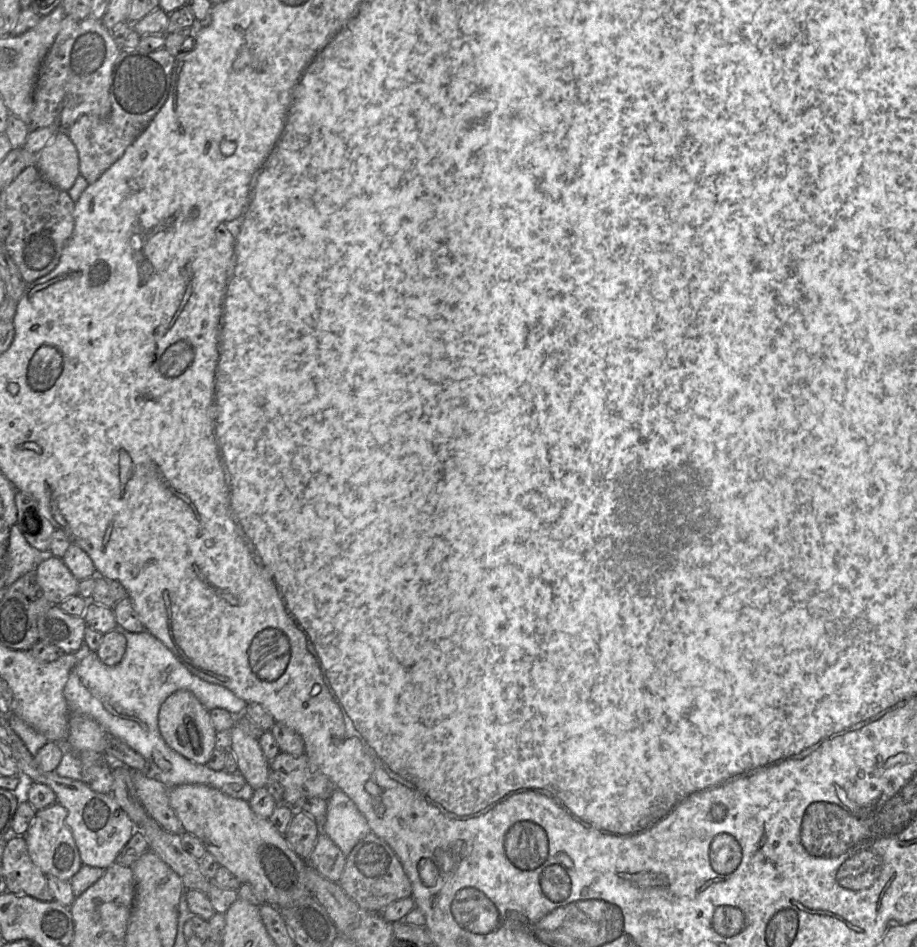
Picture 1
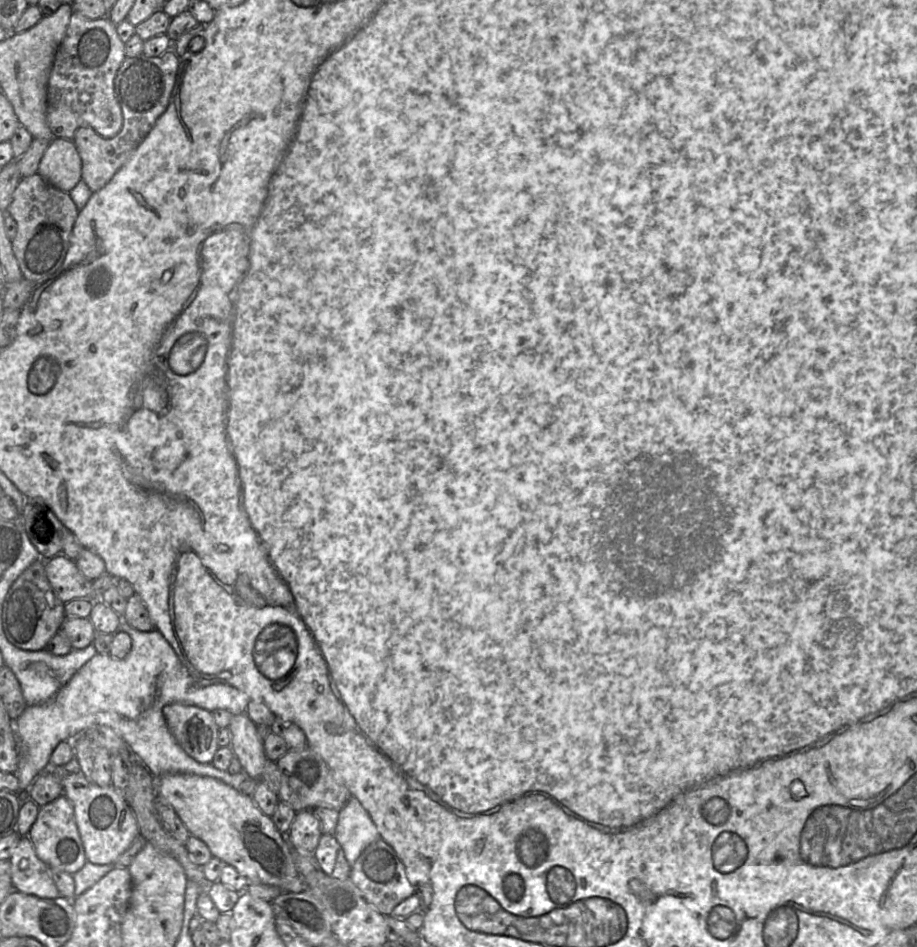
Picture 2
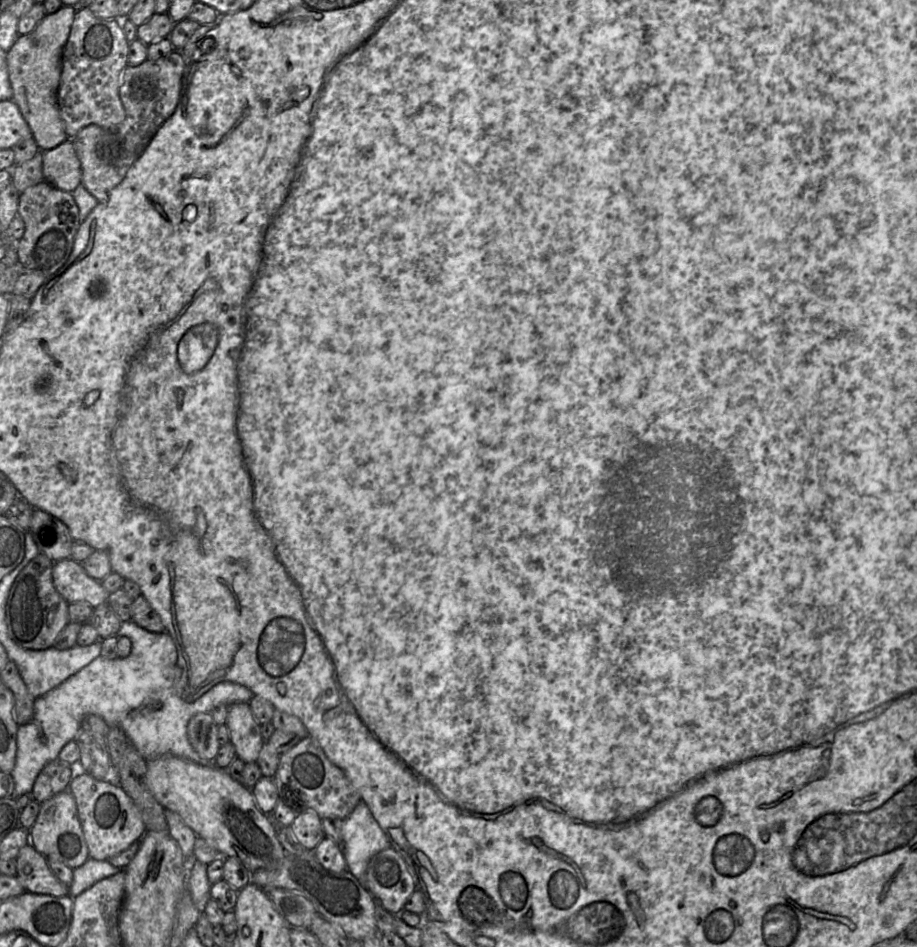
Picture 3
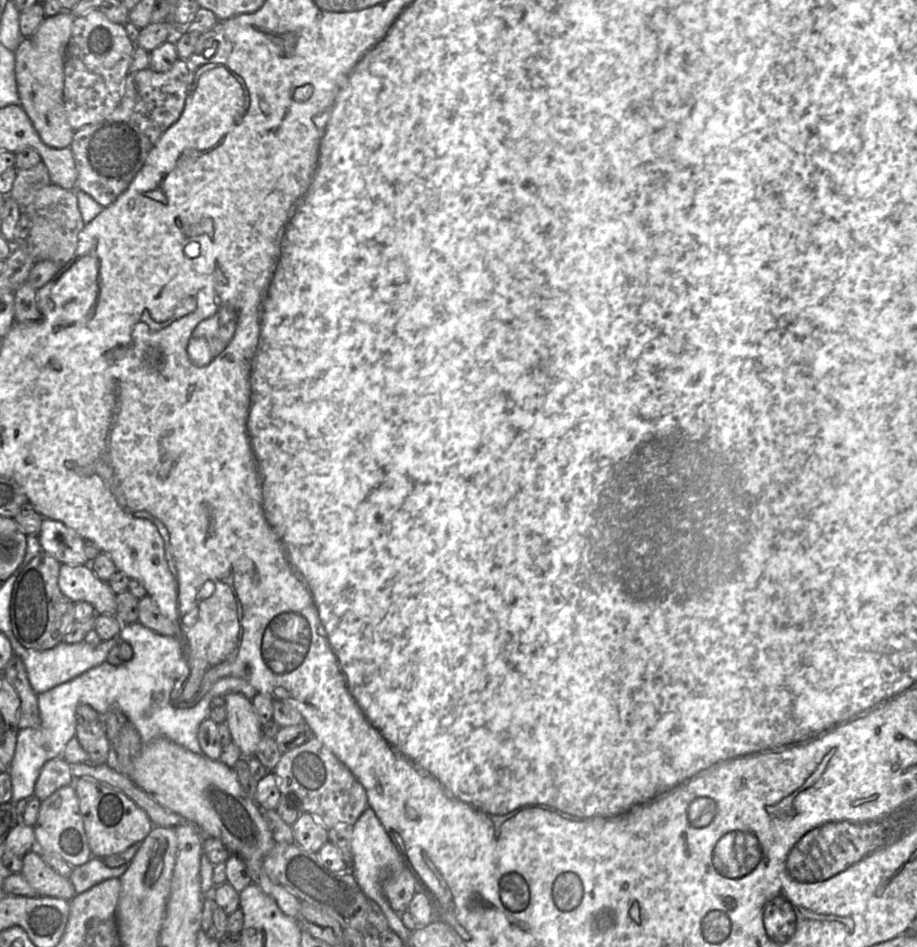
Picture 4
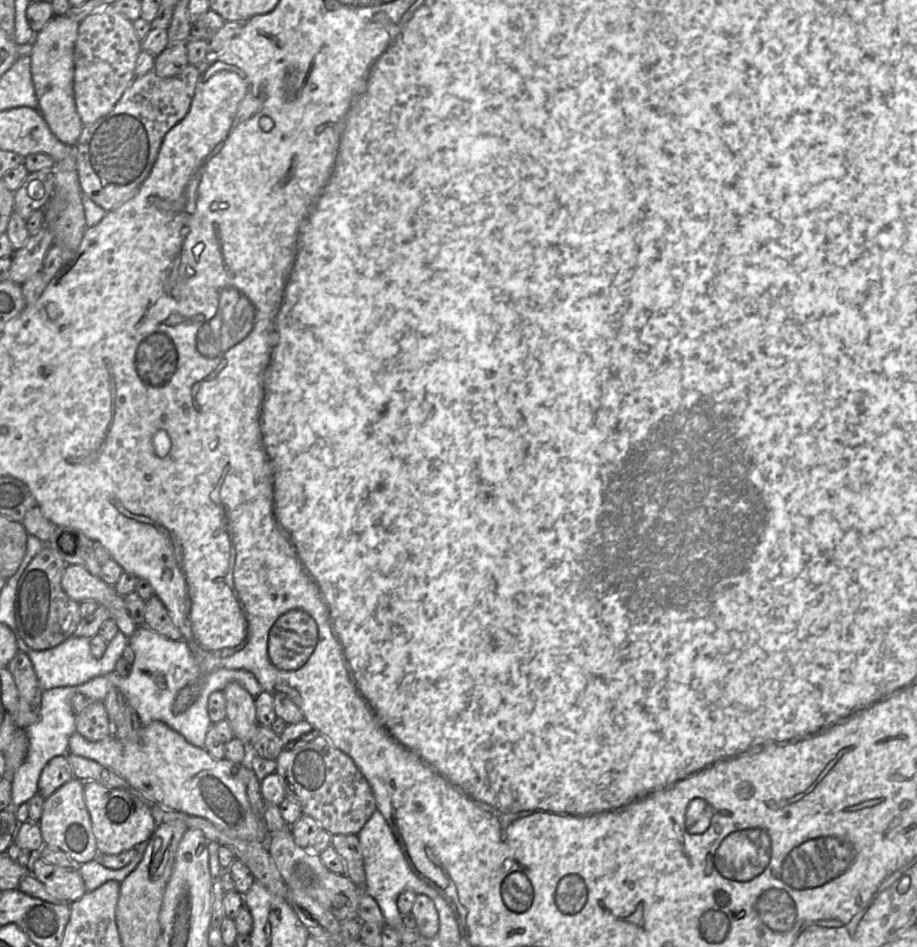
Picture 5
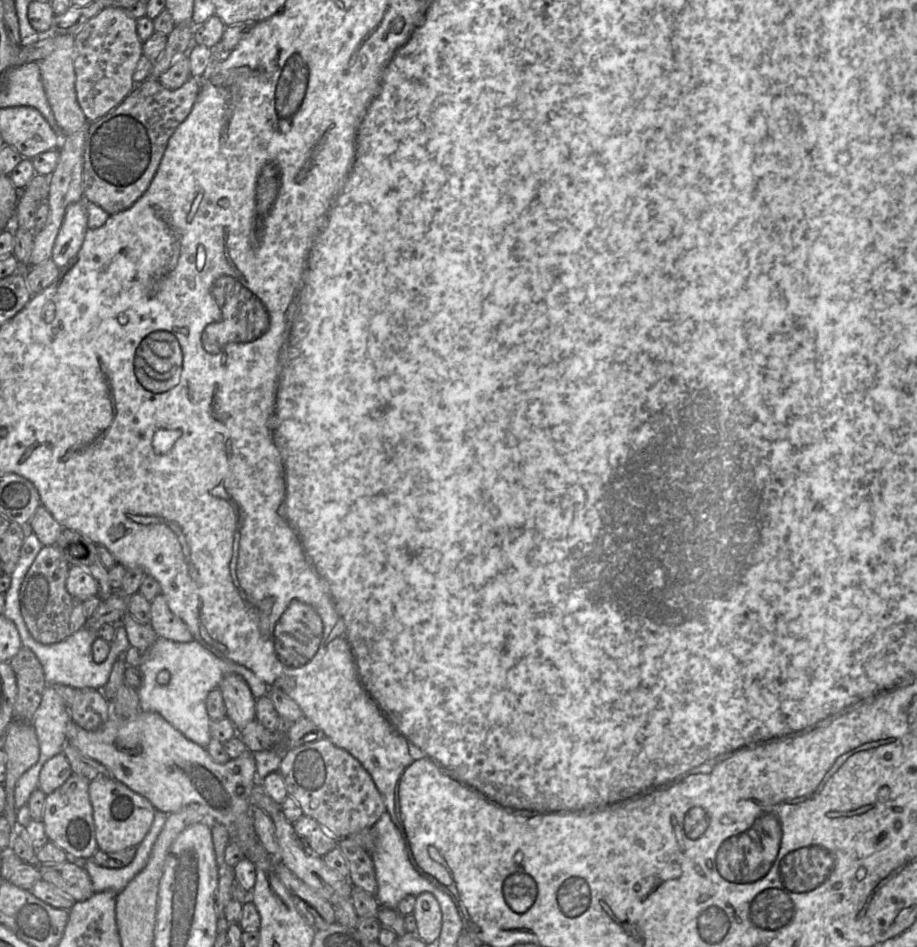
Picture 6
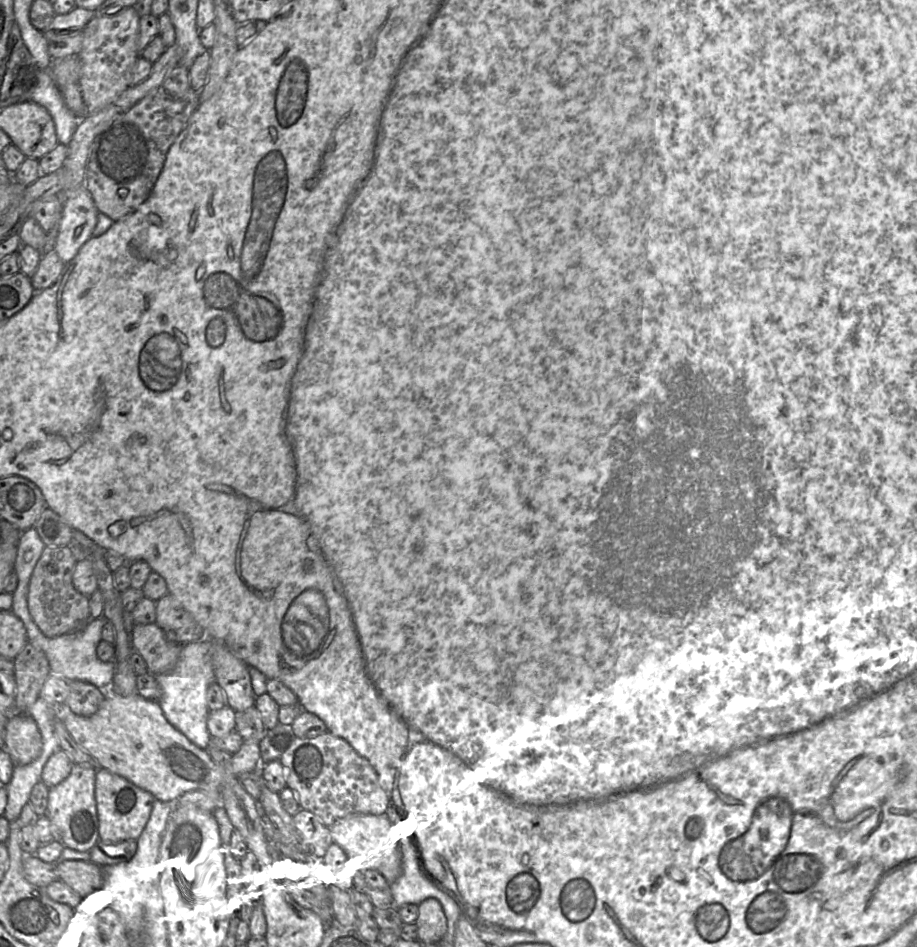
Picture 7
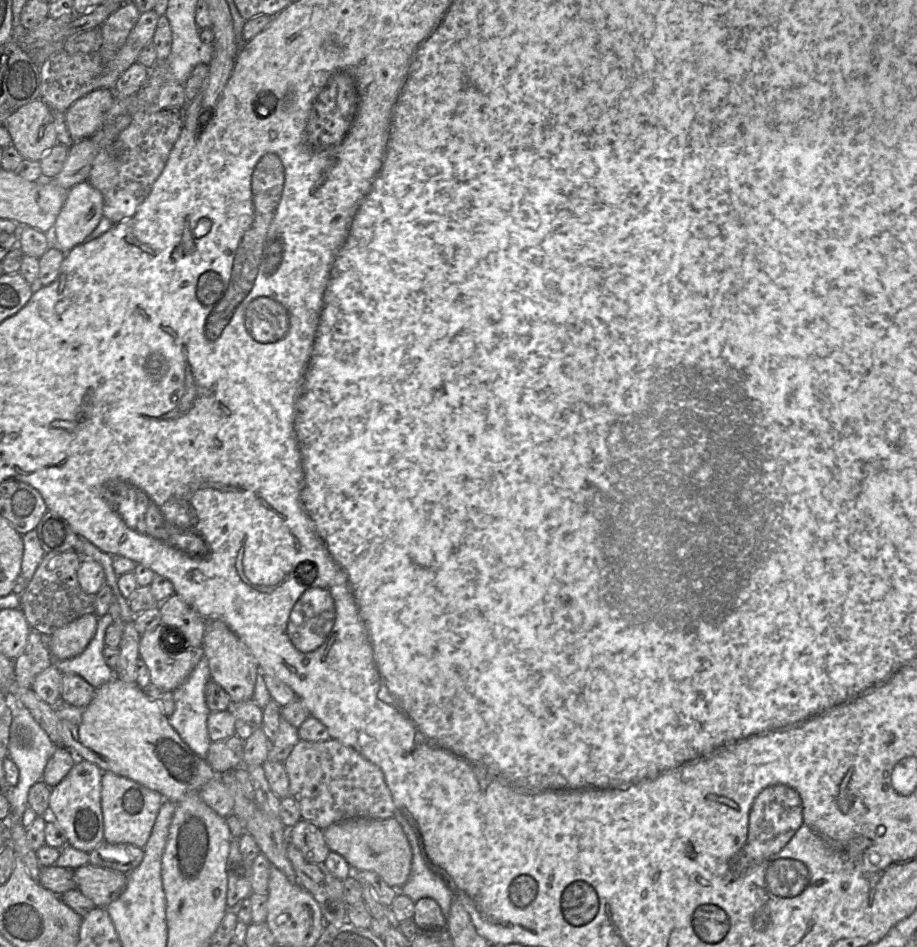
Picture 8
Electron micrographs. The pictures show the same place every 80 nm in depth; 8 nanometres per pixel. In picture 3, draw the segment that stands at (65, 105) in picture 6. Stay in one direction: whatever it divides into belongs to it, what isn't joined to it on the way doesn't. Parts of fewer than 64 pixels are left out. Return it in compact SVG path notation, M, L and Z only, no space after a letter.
M62 5L56 12L45 15L28 34L18 35L6 52L12 100L31 129L33 139L41 151L50 150L68 140L57 103L61 76L61 60L69 37L76 7Z

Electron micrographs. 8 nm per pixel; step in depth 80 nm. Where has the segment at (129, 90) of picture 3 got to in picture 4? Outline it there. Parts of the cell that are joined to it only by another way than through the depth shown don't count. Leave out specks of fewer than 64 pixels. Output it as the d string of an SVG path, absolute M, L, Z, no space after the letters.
M178 59L168 72L160 73L146 68L131 71L126 77L121 101L106 119L85 125L74 132L70 145L77 169L76 188L87 193L103 208L113 203L130 185L143 167L150 151L161 135L181 116L193 75L187 60Z

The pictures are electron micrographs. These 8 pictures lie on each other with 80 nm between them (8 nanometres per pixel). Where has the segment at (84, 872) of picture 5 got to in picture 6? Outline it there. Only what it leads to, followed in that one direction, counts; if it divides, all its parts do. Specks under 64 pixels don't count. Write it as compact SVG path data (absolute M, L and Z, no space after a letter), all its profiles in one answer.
M156 810L154 821L150 830L140 844L136 847L133 860L125 867L113 869L102 867L92 859L83 865L93 886L94 893L112 890L121 892L127 884L146 866L152 847L161 832L168 814Z

